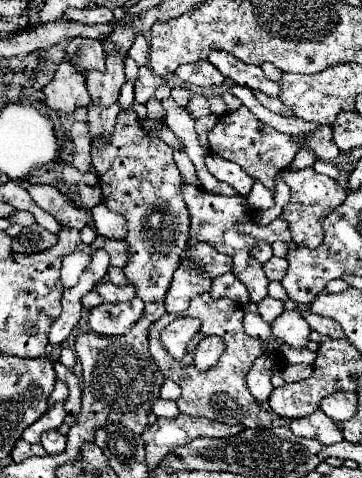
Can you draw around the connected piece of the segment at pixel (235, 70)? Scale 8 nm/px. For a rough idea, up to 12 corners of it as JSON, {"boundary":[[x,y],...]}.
{"boundary":[[211,52],[207,60],[239,86],[279,96],[279,84],[259,66],[235,56]]}

